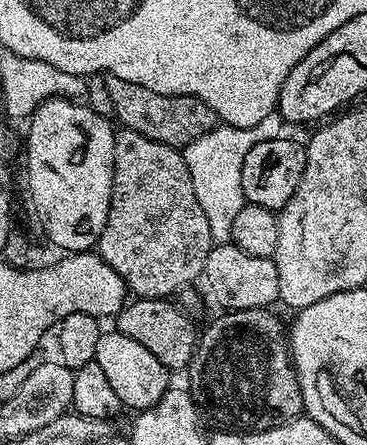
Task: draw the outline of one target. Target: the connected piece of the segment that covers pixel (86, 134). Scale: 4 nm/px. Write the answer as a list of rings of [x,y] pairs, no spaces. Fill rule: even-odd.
[[[50,98],[34,109],[33,114],[28,119],[28,125],[30,125],[30,131],[26,134],[26,186],[30,189],[30,202],[34,205],[35,212],[38,213],[38,222],[42,225],[43,232],[62,249],[62,252],[86,252],[97,247],[98,237],[104,232],[108,220],[112,180],[114,179],[114,136],[116,130],[115,127],[110,127],[112,125],[111,119],[92,112],[92,108],[81,101],[68,98]]]

